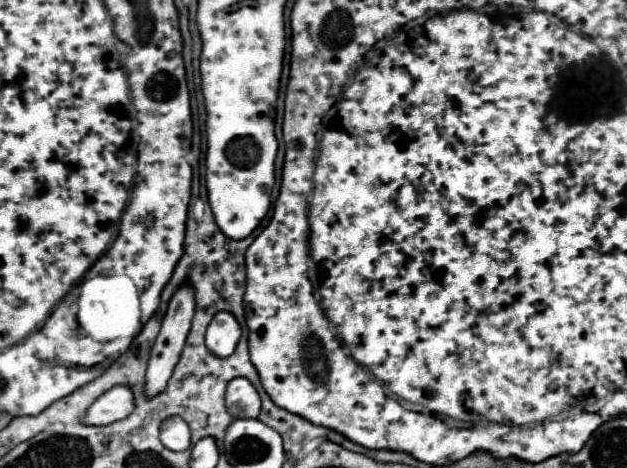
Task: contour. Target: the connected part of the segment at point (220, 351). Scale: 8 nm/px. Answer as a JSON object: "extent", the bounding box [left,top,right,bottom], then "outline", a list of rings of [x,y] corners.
{"extent":[206,312,242,358],"outline":[[[218,312],[206,330],[206,346],[212,354],[226,358],[234,352],[240,336],[242,330],[236,318],[230,312]]]}

